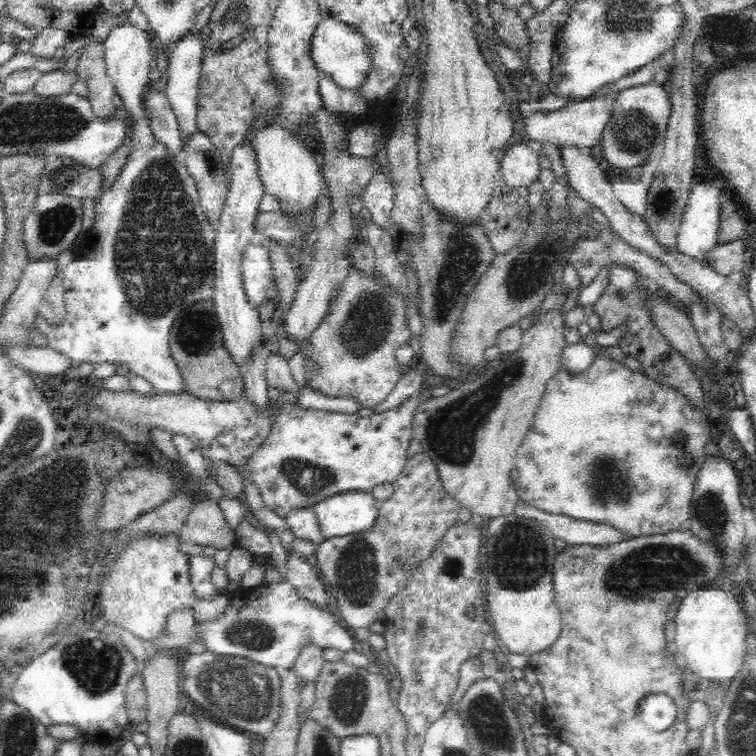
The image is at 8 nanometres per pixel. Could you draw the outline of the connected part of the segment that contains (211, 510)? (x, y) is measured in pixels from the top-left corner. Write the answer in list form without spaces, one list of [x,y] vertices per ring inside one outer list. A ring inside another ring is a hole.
[[[216,500],[196,504],[180,528],[180,538],[184,544],[212,546],[216,550],[236,548],[236,532],[230,530]]]

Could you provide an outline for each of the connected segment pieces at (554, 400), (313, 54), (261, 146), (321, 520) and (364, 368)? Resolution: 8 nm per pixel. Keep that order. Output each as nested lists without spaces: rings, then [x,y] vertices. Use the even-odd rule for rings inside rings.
[[[598,352],[588,370],[572,374],[560,370],[548,380],[540,400],[536,418],[518,448],[514,484],[520,500],[530,506],[584,522],[608,524],[626,538],[664,536],[684,530],[692,512],[692,492],[698,472],[708,458],[704,448],[714,440],[710,418],[694,410],[680,392],[670,392],[666,386],[656,386],[656,398],[640,398],[642,388],[652,384],[644,374],[626,368],[608,354]],[[676,434],[688,434],[684,444],[674,442]],[[682,458],[690,458],[690,466],[682,466]]]
[[[330,18],[318,22],[314,30],[314,38],[310,42],[310,58],[320,74],[326,74],[340,88],[352,90],[352,92],[360,88],[362,84],[366,84],[370,70],[374,68],[366,38],[360,32],[356,32],[352,26],[338,22],[338,20],[330,20]]]
[[[258,124],[256,132],[250,138],[250,144],[256,154],[258,176],[260,182],[264,184],[264,192],[280,200],[282,214],[294,218],[296,214],[312,212],[312,208],[316,208],[316,202],[320,198],[324,176],[322,176],[322,168],[312,156],[310,146],[306,146],[292,132],[276,124]]]
[[[346,492],[318,502],[314,510],[322,536],[332,540],[338,536],[354,536],[354,532],[370,530],[380,508],[372,492]]]
[[[352,262],[350,274],[334,292],[332,306],[328,308],[328,316],[322,324],[310,334],[310,342],[314,346],[314,370],[310,370],[312,378],[308,380],[308,388],[314,388],[314,394],[330,396],[330,398],[356,398],[362,408],[380,406],[408,372],[408,366],[400,366],[396,360],[396,350],[402,344],[408,344],[412,338],[412,330],[406,318],[406,302],[390,284],[380,282],[380,274],[374,270],[364,274]]]

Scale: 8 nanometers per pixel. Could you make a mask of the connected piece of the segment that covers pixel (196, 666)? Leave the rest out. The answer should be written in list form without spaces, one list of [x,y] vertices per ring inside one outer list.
[[[204,652],[204,654],[190,654],[188,660],[182,666],[182,696],[190,698],[192,706],[198,706],[198,710],[212,722],[230,726],[234,730],[242,730],[250,736],[262,736],[262,740],[272,732],[278,716],[282,716],[280,710],[280,688],[282,680],[276,668],[268,668],[262,664],[256,664],[248,658],[238,658],[238,656],[222,656],[214,652]]]

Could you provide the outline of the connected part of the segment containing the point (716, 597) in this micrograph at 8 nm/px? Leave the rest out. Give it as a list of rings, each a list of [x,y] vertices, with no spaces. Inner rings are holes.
[[[702,588],[690,592],[682,606],[676,608],[678,614],[674,618],[674,638],[676,652],[686,658],[686,668],[700,676],[702,680],[732,684],[732,680],[742,670],[746,658],[746,640],[752,618],[744,614],[740,598],[732,590],[716,590]]]

